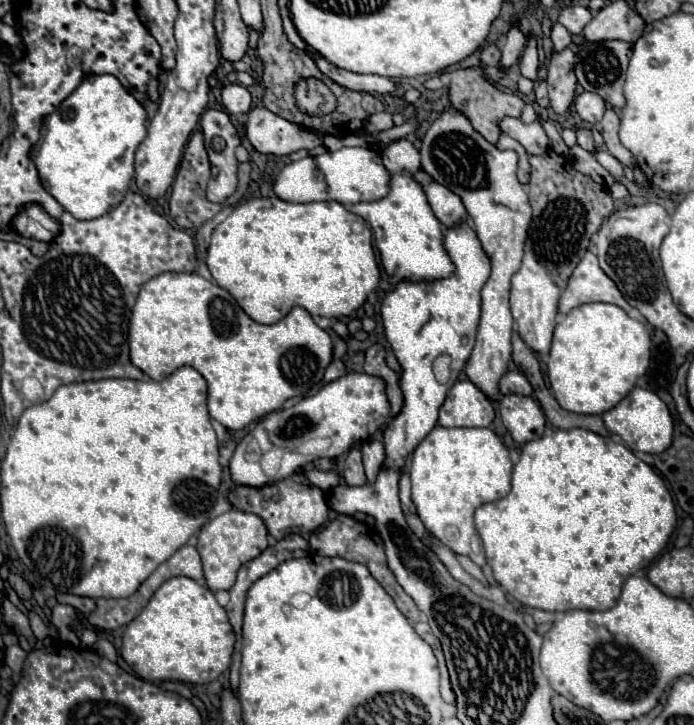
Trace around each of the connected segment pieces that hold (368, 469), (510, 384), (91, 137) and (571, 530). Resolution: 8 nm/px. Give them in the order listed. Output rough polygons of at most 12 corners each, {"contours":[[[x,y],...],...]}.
{"contours":[[[381,441],[361,445],[367,483],[377,479],[385,465],[385,447]],[[521,371],[501,377],[501,393],[533,395],[533,387]],[[87,75],[47,117],[41,185],[75,219],[117,207],[147,111]],[[589,429],[523,445],[475,511],[519,603],[607,611],[675,529],[665,481]]]}

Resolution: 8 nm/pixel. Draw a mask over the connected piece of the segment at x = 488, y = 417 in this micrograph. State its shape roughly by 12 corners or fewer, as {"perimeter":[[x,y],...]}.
{"perimeter":[[457,381],[439,409],[441,427],[489,427],[491,401]]}

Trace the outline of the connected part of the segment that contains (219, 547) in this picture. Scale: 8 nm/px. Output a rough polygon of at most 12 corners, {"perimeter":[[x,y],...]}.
{"perimeter":[[231,509],[201,527],[197,551],[211,591],[267,549],[257,515]]}

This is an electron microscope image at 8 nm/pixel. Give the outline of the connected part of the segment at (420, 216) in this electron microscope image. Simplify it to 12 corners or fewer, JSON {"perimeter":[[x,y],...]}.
{"perimeter":[[401,177],[401,205],[355,203],[391,285],[455,267],[421,185]]}

